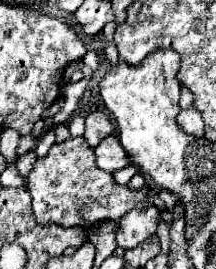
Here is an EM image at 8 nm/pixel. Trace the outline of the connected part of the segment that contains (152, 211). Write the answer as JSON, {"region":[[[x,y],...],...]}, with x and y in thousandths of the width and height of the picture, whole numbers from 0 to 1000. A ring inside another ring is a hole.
{"region":[[[625,762],[606,792],[588,792],[542,851],[542,911],[569,926],[616,926],[690,874],[718,866],[727,851],[727,814],[736,814],[736,777],[718,762]]]}

